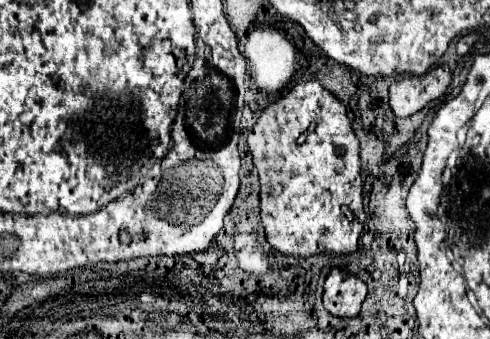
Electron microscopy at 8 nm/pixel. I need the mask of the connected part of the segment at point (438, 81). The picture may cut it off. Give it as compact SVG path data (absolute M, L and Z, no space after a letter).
M436 66L422 76L406 76L390 84L390 108L394 116L406 118L422 110L428 102L444 96L450 84L448 66Z

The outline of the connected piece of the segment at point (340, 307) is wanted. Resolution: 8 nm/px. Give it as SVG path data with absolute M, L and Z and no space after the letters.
M332 268L324 282L324 306L338 318L354 318L366 298L366 284L356 274Z

